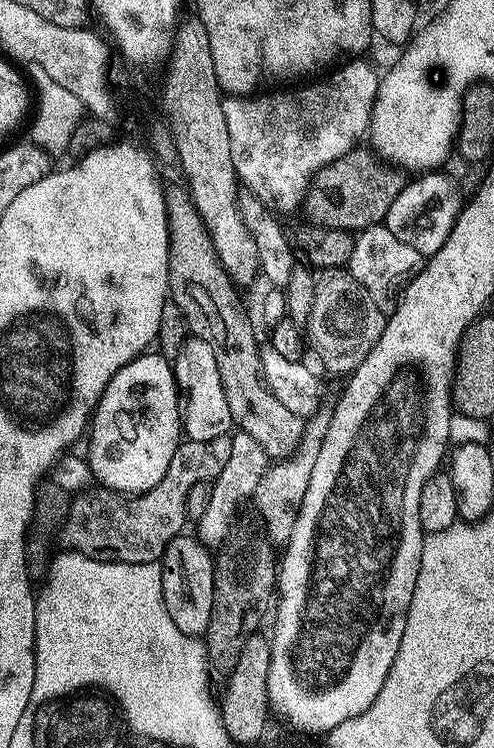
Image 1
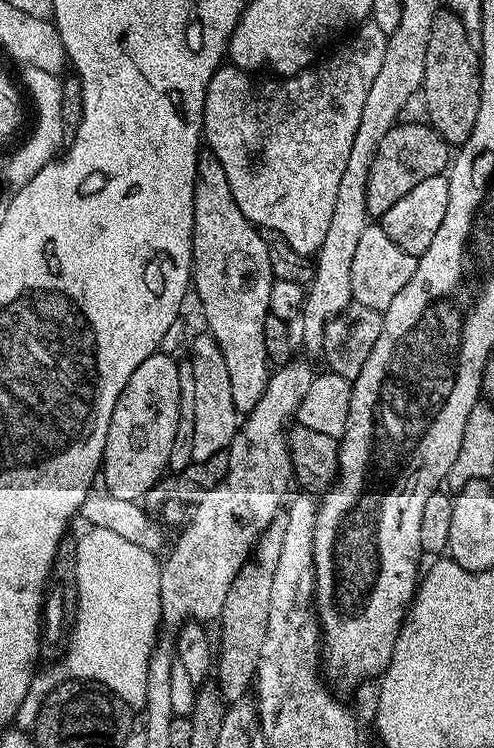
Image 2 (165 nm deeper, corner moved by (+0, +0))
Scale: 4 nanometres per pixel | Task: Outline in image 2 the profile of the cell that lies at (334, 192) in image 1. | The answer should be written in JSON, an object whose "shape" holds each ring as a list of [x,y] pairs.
{"shape":[[[397,123],[395,128],[386,130],[382,142],[378,142],[378,150],[374,160],[370,162],[368,175],[368,214],[372,218],[382,218],[394,202],[398,202],[405,194],[410,194],[414,186],[426,182],[426,178],[441,175],[450,164],[450,145],[434,130],[431,124]]]}

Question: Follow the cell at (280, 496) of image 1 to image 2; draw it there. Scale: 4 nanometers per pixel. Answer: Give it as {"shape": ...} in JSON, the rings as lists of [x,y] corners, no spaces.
{"shape":[[[273,520],[260,533],[254,555],[240,567],[226,594],[226,603],[218,617],[220,644],[218,640],[218,651],[214,656],[214,680],[225,701],[243,700],[253,687],[262,642],[266,639],[266,622],[270,618],[270,586],[274,586],[274,570],[278,570],[278,557],[282,554],[285,535],[284,520]]]}

